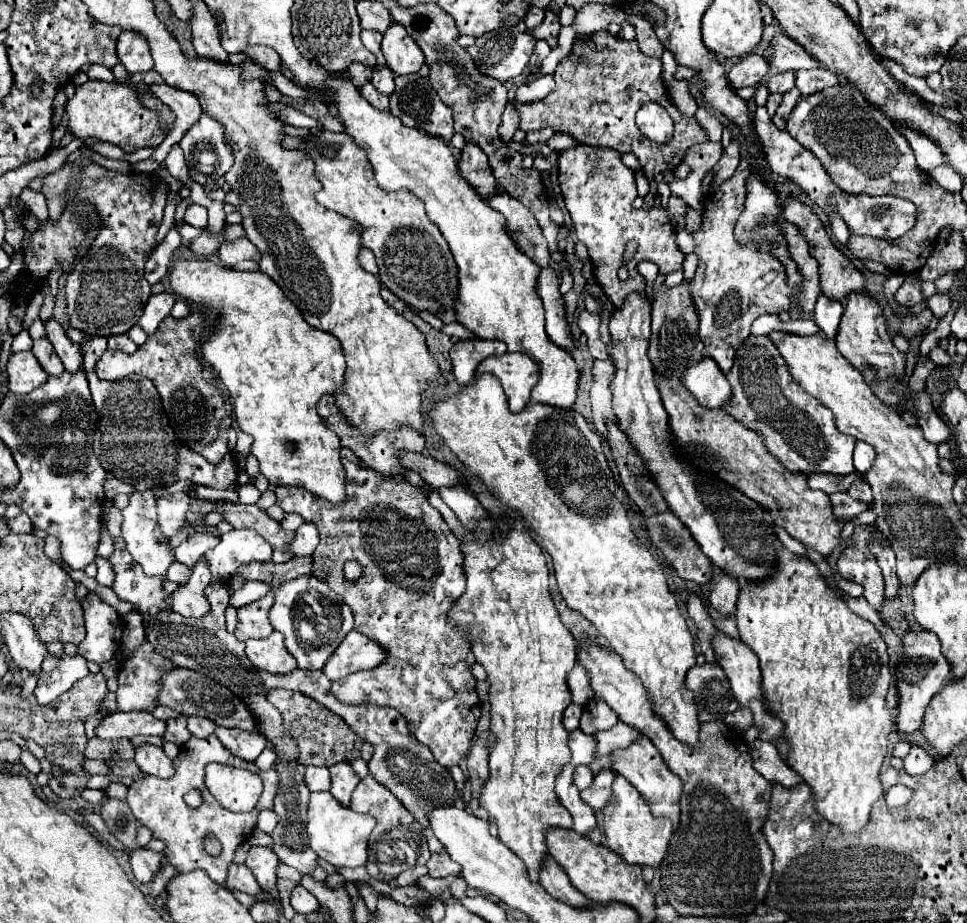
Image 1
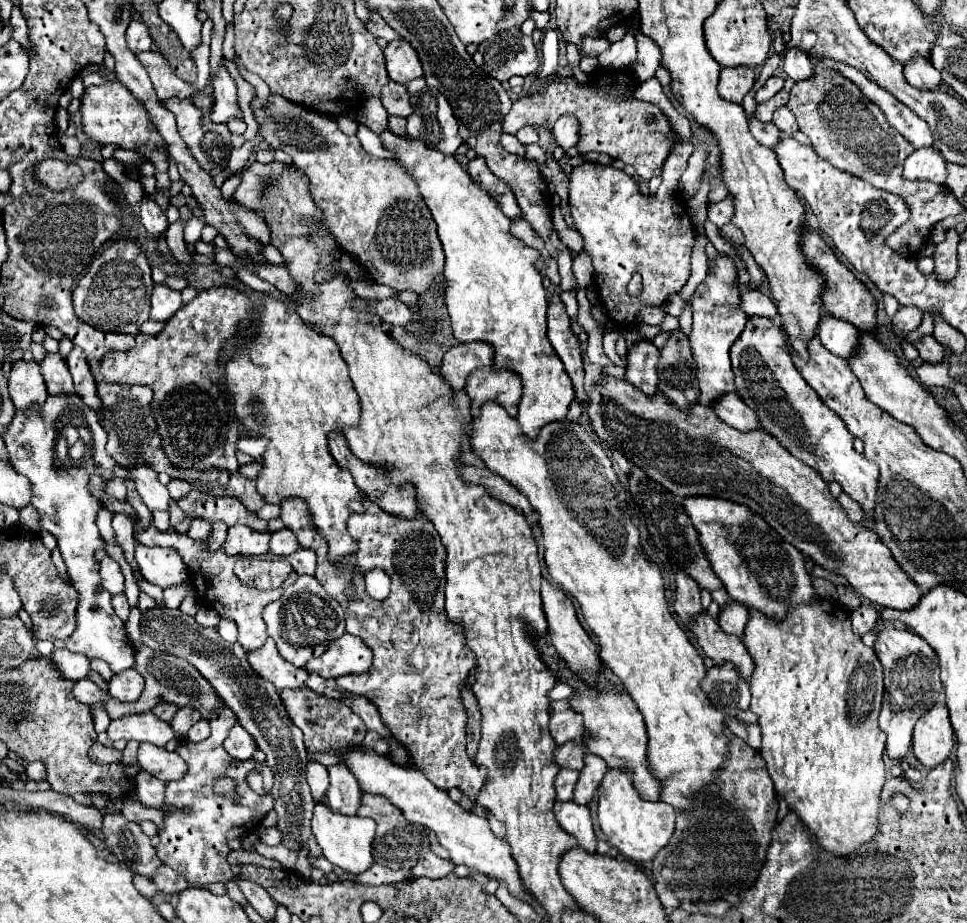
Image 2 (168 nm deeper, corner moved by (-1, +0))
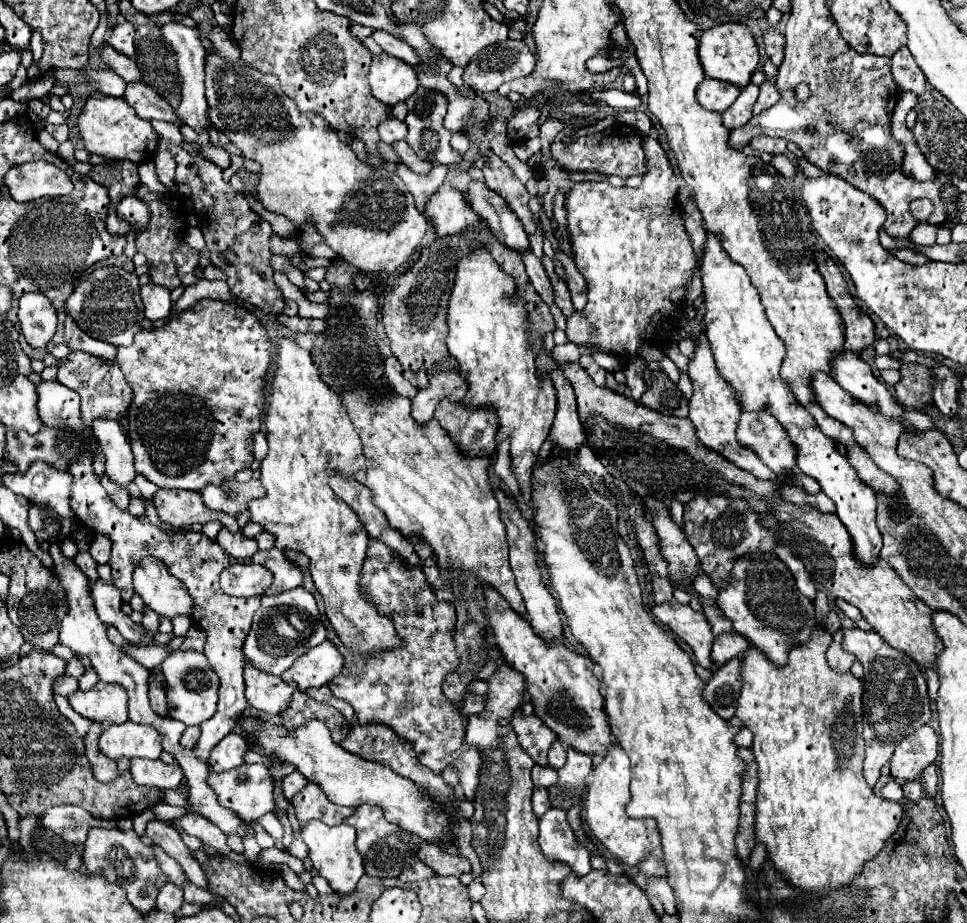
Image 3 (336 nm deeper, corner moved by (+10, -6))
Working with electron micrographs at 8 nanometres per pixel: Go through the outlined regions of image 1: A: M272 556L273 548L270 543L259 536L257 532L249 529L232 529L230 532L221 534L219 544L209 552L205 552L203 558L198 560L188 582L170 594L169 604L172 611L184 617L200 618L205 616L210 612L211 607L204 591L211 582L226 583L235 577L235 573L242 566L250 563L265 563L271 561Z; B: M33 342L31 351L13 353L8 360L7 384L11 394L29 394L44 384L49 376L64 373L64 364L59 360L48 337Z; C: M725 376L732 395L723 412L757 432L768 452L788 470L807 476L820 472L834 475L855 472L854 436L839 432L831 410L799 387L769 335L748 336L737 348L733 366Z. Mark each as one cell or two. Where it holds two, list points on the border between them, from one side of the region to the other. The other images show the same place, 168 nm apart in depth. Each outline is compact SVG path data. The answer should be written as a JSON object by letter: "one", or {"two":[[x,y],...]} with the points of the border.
{"A":{"two":[[203,556],[203,559],[208,564],[211,581]]},"B":{"two":[[31,350],[37,361],[49,375]]},"C":"one"}

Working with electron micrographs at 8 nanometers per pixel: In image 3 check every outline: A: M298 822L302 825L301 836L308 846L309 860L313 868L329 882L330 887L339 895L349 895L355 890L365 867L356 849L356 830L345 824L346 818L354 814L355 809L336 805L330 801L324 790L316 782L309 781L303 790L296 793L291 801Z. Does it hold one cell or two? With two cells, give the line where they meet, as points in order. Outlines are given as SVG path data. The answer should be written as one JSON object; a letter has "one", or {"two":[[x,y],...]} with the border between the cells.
{"A":{"two":[[344,823],[329,825],[319,819],[312,819],[302,826]]}}

